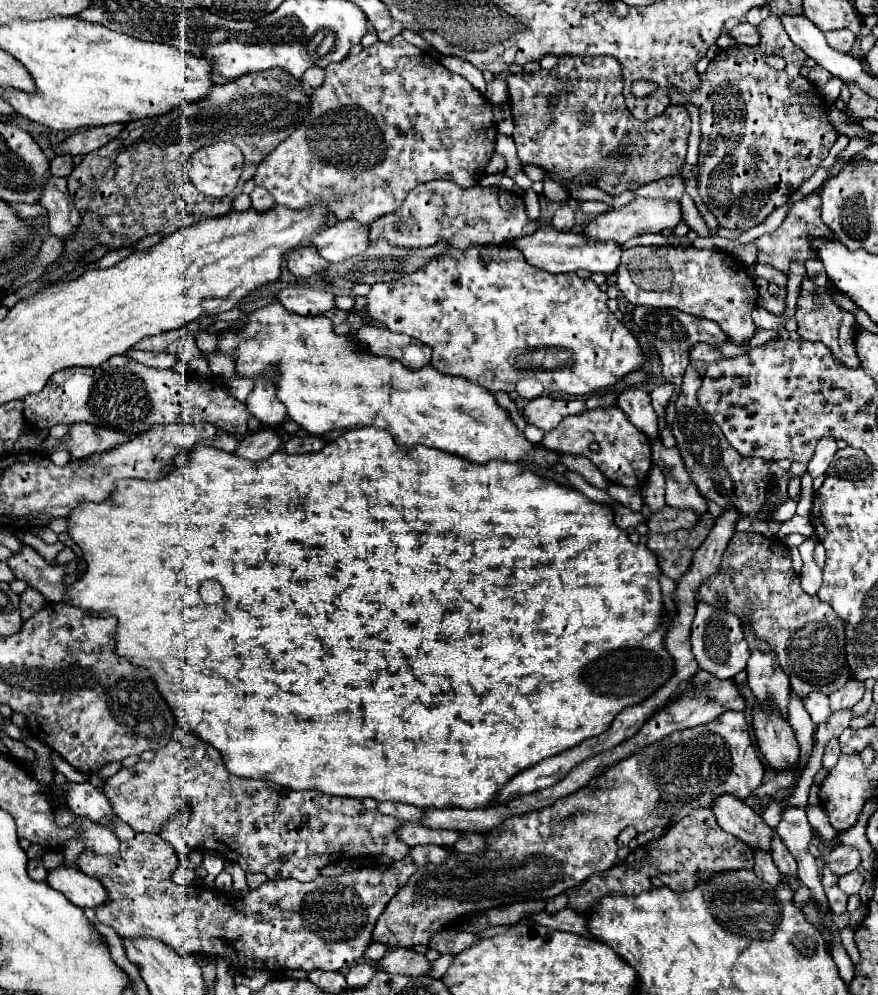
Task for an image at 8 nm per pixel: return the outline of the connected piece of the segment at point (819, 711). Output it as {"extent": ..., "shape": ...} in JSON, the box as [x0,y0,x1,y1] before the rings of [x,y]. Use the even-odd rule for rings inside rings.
{"extent":[803,693,831,723],"shape":[[[809,693],[805,699],[803,699],[803,705],[805,705],[805,709],[807,709],[807,713],[811,715],[811,719],[813,719],[813,723],[823,723],[823,721],[827,721],[829,719],[829,715],[831,715],[831,711],[829,711],[829,699],[823,695],[823,693]]]}

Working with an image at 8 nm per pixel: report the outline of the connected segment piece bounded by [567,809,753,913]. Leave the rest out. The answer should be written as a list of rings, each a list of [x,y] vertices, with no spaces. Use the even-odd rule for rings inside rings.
[[[693,809],[687,817],[679,819],[677,823],[671,823],[661,839],[637,847],[635,851],[631,851],[631,855],[623,863],[619,863],[603,873],[591,875],[581,885],[581,889],[575,887],[573,891],[567,891],[569,907],[577,913],[589,913],[593,901],[601,899],[603,895],[609,895],[609,893],[635,895],[635,893],[645,891],[647,887],[651,887],[649,877],[661,879],[663,885],[675,887],[675,891],[689,889],[689,887],[695,887],[697,871],[703,871],[709,877],[713,871],[743,869],[743,867],[751,869],[753,867],[751,863],[753,863],[751,847],[747,843],[743,843],[741,839],[729,835],[727,831],[721,831],[721,827],[717,827],[717,823],[713,819],[711,809]]]

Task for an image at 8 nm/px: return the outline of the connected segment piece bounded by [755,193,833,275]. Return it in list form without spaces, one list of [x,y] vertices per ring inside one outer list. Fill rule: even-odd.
[[[811,193],[807,195],[803,201],[795,203],[793,209],[787,213],[785,221],[769,235],[763,235],[763,237],[757,237],[755,239],[755,245],[757,245],[757,263],[767,263],[767,265],[773,265],[775,269],[783,271],[785,275],[789,273],[789,263],[793,259],[797,261],[805,261],[805,259],[815,259],[813,251],[809,251],[809,235],[833,235],[829,231],[829,227],[825,227],[821,223],[821,199],[817,197],[817,193]]]

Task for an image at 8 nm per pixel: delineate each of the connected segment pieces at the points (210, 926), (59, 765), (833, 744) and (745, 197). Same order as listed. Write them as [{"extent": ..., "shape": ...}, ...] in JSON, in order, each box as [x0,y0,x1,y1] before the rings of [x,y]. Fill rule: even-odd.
[{"extent":[77,817,449,971],"shape":[[[119,817],[101,821],[99,825],[107,827],[115,833],[119,839],[119,855],[117,857],[105,857],[97,855],[89,849],[85,849],[77,857],[77,867],[89,875],[101,881],[105,885],[105,891],[109,895],[107,903],[103,903],[97,911],[97,917],[101,923],[113,927],[119,937],[155,937],[163,941],[165,945],[173,947],[181,955],[207,955],[207,957],[221,957],[235,969],[303,969],[303,971],[341,971],[351,967],[357,959],[363,957],[367,945],[373,941],[371,931],[385,909],[385,903],[409,881],[409,877],[417,871],[417,865],[425,863],[443,863],[445,855],[449,855],[449,849],[437,847],[437,845],[417,845],[411,847],[405,859],[393,861],[391,865],[379,865],[379,867],[363,867],[353,869],[343,875],[319,875],[315,881],[299,883],[295,879],[283,879],[283,881],[265,881],[257,889],[247,891],[245,895],[235,895],[189,885],[181,887],[171,881],[171,873],[179,867],[177,853],[173,851],[173,845],[161,839],[159,835],[149,833],[137,833],[129,829]]]},{"extent":[51,753,89,783],"shape":[[[51,753],[51,765],[53,765],[53,769],[55,771],[59,771],[59,773],[63,773],[69,781],[75,781],[75,783],[83,783],[83,781],[87,781],[89,777],[85,775],[85,773],[79,773],[79,771],[75,771],[65,759],[61,759],[57,753]]]},{"extent":[821,739,841,771],"shape":[[[831,739],[831,741],[825,745],[825,753],[823,753],[821,769],[829,771],[829,769],[831,769],[831,767],[837,763],[839,755],[841,755],[841,751],[839,751],[839,741],[837,741],[837,739]]]},{"extent":[687,15,837,229],"shape":[[[769,15],[765,23],[757,27],[759,43],[753,47],[735,45],[737,57],[729,57],[721,51],[711,59],[707,71],[701,75],[703,87],[687,97],[701,113],[701,145],[699,145],[699,195],[717,219],[729,221],[731,227],[749,229],[755,219],[765,219],[779,205],[787,203],[791,187],[799,187],[807,181],[827,157],[831,145],[837,141],[837,131],[827,117],[827,105],[819,89],[801,75],[803,59],[807,55],[793,45],[781,27],[777,15]],[[769,55],[779,55],[785,59],[785,69],[777,71],[769,67],[763,59]]]}]

